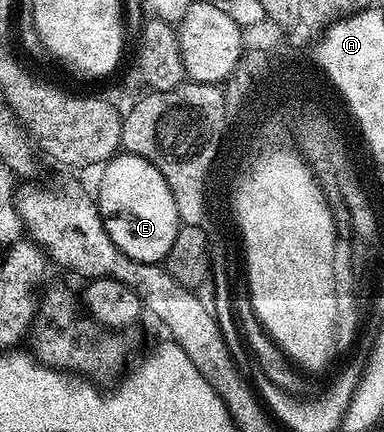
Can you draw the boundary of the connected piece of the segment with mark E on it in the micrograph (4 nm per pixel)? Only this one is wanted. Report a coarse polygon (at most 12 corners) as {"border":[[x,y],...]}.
{"border":[[121,151],[94,203],[130,258],[160,264],[181,223],[166,178]]}

